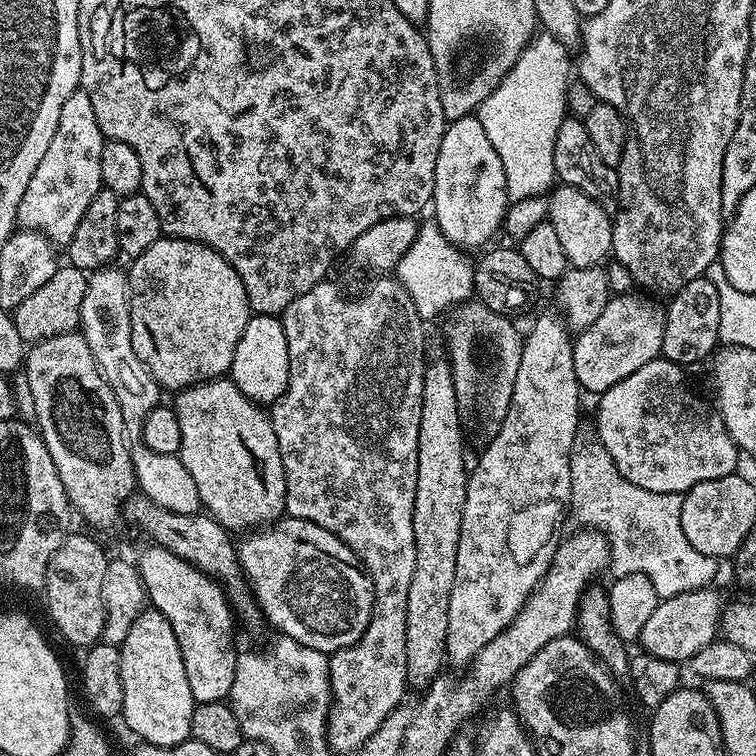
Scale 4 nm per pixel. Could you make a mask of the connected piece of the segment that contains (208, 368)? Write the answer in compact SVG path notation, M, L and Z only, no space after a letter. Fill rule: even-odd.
M162 238L131 264L127 273L134 354L142 358L161 389L179 390L227 377L232 370L234 350L238 350L238 338L242 338L250 315L246 286L242 286L234 266L205 244L171 238Z

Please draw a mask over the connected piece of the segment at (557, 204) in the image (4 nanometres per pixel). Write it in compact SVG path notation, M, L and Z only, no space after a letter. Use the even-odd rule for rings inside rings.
M566 183L553 187L547 201L547 223L552 224L554 231L558 233L569 265L573 268L594 268L603 265L612 251L613 217L608 211L598 202L594 202L594 198L590 198L582 189Z

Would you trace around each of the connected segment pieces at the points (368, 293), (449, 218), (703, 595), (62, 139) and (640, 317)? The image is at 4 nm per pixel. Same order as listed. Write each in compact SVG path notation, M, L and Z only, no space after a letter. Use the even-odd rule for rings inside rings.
M384 274L379 278L372 278L372 281L357 296L343 296L338 285L328 283L315 284L313 288L306 290L306 294L294 298L294 302L290 302L290 306L286 306L286 310L282 313L284 329L286 330L286 350L290 350L290 378L284 393L279 396L275 404L271 405L270 415L274 426L274 438L278 438L278 450L282 454L282 466L286 474L286 502L284 507L287 515L294 518L302 518L306 522L314 522L318 526L322 526L322 530L330 530L330 534L334 534L346 546L350 546L350 550L360 559L364 571L368 573L372 580L374 610L372 611L370 622L362 634L362 638L358 638L358 642L354 642L342 650L331 653L328 657L328 673L330 674L330 686L332 687L332 707L328 710L328 746L333 753L348 752L348 754L354 754L370 739L374 734L374 730L378 730L378 726L382 726L382 722L386 722L389 714L402 703L405 699L404 688L407 689L409 687L408 671L406 670L406 598L410 595L410 582L414 578L414 554L416 553L414 550L414 490L418 490L418 422L422 418L422 382L424 381L424 366L426 363L426 343L424 344L426 321L418 314L418 310L414 310L414 302L410 298L410 294L406 294L406 286L402 286L399 280L391 275Z
M469 114L447 121L442 146L438 146L438 166L434 166L431 202L431 207L436 208L435 222L444 237L461 250L491 245L496 232L498 236L504 227L509 203L502 158L498 158L488 132L482 130L480 119Z
M712 586L699 588L661 600L654 614L650 614L646 626L642 626L639 647L654 658L691 661L692 656L698 654L698 650L710 646L718 636L722 603L720 604L720 596L714 589Z
M82 90L70 94L58 118L58 130L54 130L54 138L50 138L50 146L46 154L42 154L42 162L38 162L38 170L34 170L34 178L30 178L26 194L22 194L22 202L18 202L16 222L21 229L35 228L53 245L68 245L70 238L74 238L74 230L78 230L78 222L82 222L82 214L86 214L86 206L90 206L94 194L98 194L102 186L102 146L105 139L100 133L98 118L94 118L94 106L90 106L90 94Z
M613 295L606 310L602 310L602 314L598 314L598 318L594 318L594 322L590 322L590 326L586 326L575 337L572 345L574 374L585 393L599 394L610 390L614 382L630 378L634 370L639 370L646 366L646 362L660 356L664 333L664 308L652 300L647 300L652 299L647 295L636 295Z

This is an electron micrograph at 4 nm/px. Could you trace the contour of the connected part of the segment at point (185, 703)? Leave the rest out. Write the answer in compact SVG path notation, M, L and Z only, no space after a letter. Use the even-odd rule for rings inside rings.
M148 606L143 612L138 614L138 618L134 622L134 626L130 626L130 634L126 634L126 638L118 645L120 649L120 665L122 666L122 698L124 699L124 711L122 713L122 721L139 739L146 744L154 746L178 746L182 742L190 739L192 734L192 712L197 706L196 699L190 694L190 682L186 679L186 666L182 666L182 650L178 650L178 638L174 638L174 629L170 627L170 622L166 622L166 618L156 608Z

